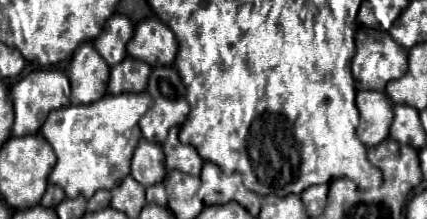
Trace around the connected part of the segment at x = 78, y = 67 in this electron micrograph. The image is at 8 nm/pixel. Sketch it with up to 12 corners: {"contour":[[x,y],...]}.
{"contour":[[91,43],[69,67],[71,105],[107,93],[109,65]]}

